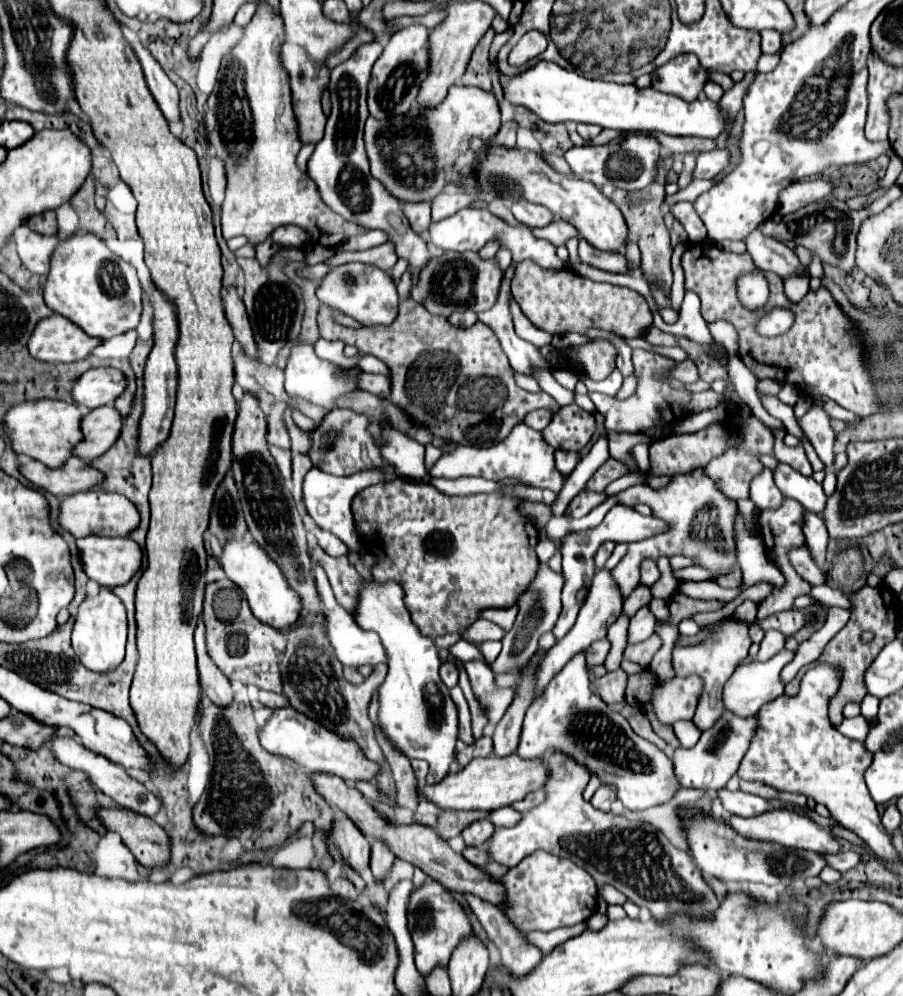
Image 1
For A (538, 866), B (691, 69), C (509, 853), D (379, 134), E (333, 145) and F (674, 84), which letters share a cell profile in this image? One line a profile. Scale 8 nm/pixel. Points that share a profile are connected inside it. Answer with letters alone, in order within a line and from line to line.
A
B F
C
D
E

